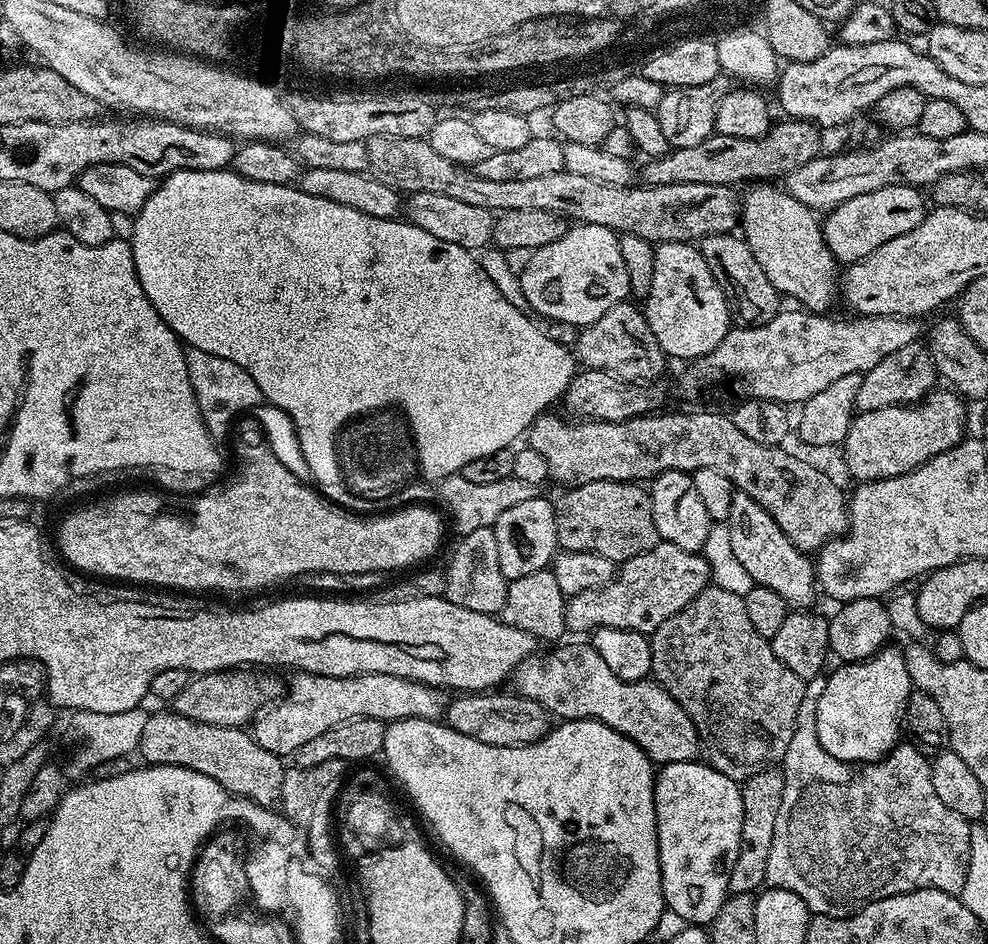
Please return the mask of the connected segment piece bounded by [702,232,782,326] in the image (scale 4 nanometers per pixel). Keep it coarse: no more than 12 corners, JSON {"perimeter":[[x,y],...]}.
{"perimeter":[[704,237],[702,251],[737,325],[762,326],[782,297],[747,240]]}

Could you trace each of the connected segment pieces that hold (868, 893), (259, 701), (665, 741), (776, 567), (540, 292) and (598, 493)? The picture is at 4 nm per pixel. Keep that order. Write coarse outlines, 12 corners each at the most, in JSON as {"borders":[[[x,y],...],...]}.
{"borders":[[[804,685],[766,862],[842,918],[958,894],[972,824],[911,742],[847,764]],[[259,671],[193,675],[171,711],[244,728],[282,692]],[[588,642],[527,656],[519,695],[602,722],[656,766],[701,755],[661,684],[618,678]],[[739,490],[726,525],[753,585],[789,609],[818,596],[809,553]],[[577,223],[519,273],[537,317],[583,326],[625,303],[621,237]],[[569,487],[563,551],[623,562],[661,543],[647,487]]]}

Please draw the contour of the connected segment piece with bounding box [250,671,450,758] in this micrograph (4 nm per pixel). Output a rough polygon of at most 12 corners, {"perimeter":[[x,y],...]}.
{"perimeter":[[297,671],[250,728],[281,758],[363,716],[440,720],[441,689]]}

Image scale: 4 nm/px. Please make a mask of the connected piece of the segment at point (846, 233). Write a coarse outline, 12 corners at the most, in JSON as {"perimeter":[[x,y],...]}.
{"perimeter":[[921,189],[858,194],[823,217],[840,262],[866,258],[922,223]]}

